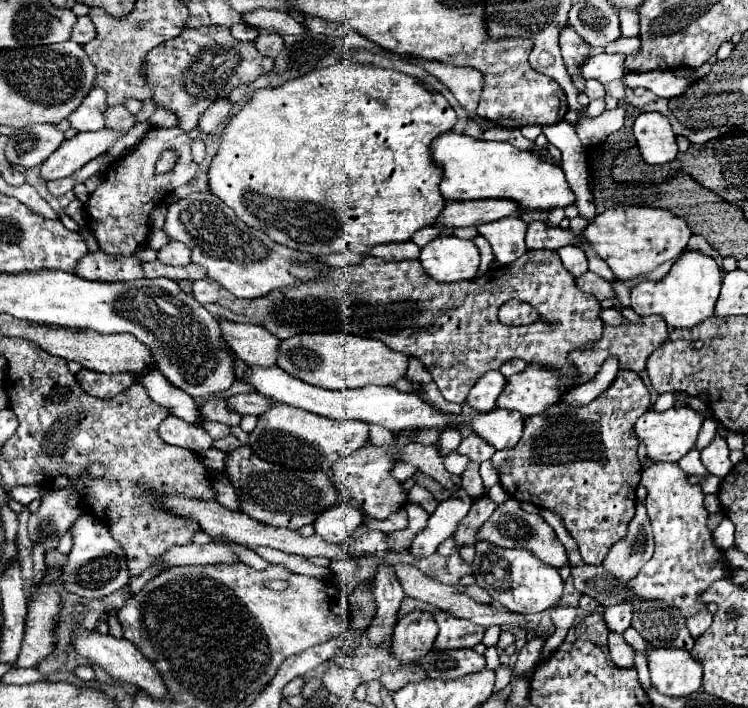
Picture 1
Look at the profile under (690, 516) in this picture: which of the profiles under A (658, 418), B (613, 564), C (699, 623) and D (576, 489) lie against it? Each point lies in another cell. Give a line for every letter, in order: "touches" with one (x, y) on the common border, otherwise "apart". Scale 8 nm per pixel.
A: touches (663, 461)
B: touches (653, 541)
C: touches (695, 612)
D: touches (640, 475)

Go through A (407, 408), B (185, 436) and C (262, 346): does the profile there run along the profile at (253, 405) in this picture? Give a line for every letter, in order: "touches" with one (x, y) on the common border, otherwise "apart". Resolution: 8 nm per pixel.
A: touches (264, 395)
B: apart
C: apart

